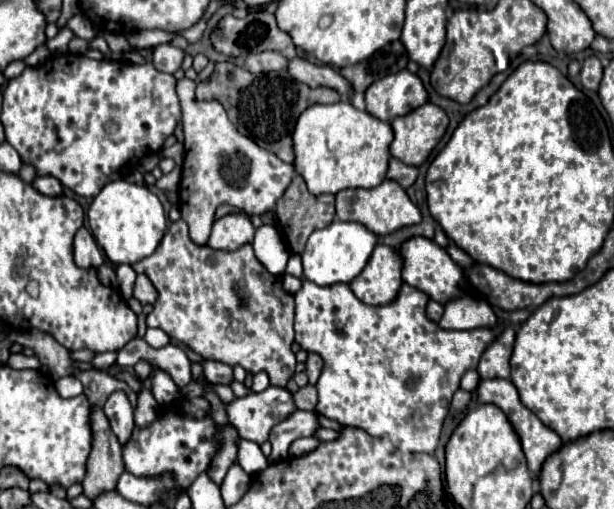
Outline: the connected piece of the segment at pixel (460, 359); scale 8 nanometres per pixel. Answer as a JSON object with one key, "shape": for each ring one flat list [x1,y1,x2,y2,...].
{"shape":[[305,279,293,297,295,341,305,351,321,355,325,363,315,385,319,391,317,413,343,425,359,427,373,437,385,437,401,451,435,451,443,421,449,413,451,397,459,389,463,373,477,367,481,351,485,351,485,347,503,331,503,325,491,329,481,327,477,331,445,331,425,317,429,297,407,283,401,287,397,299,383,307,361,303,347,283,319,287]]}

